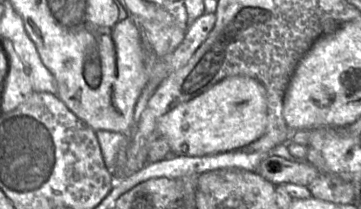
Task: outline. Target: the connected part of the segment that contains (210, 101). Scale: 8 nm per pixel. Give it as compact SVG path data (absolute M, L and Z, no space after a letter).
M230 76L164 114L157 133L169 144L171 155L198 157L241 149L258 140L267 126L266 94L262 84L247 76Z

